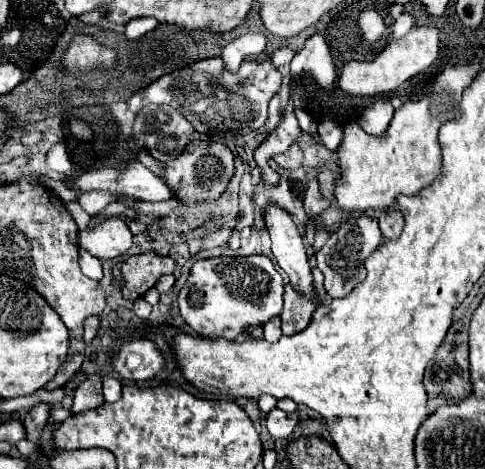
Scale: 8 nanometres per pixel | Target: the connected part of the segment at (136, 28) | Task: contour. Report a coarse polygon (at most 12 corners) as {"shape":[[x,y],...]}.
{"shape":[[136,18],[124,26],[126,38],[140,38],[158,26],[156,18]]}

